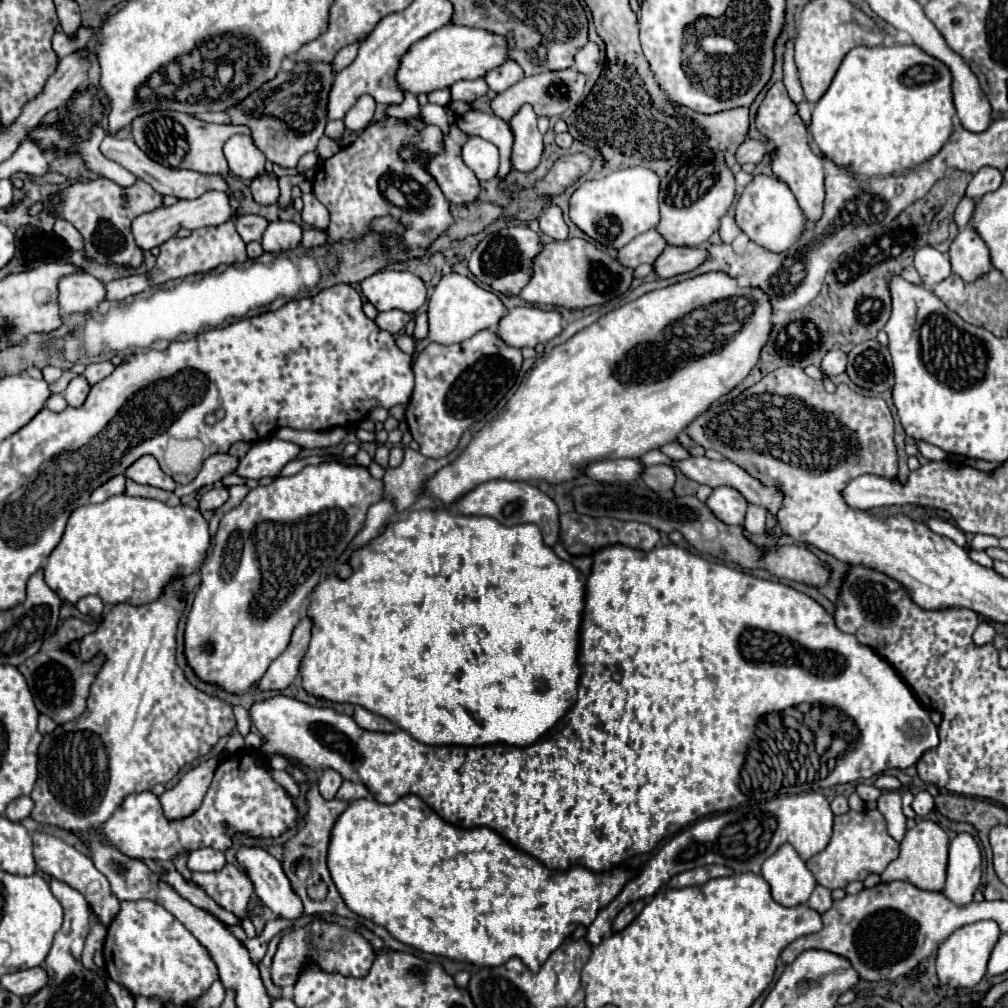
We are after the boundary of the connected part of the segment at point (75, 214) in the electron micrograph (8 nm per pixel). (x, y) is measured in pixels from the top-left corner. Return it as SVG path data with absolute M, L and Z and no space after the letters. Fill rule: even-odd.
M96 178L86 182L74 182L62 188L56 194L50 194L46 200L46 212L54 214L54 218L68 220L84 238L84 254L86 258L108 266L124 266L124 268L140 268L144 262L144 252L136 244L132 234L132 222L136 216L144 212L152 212L162 208L162 194L152 190L144 180L136 178L136 182L128 188L108 180Z

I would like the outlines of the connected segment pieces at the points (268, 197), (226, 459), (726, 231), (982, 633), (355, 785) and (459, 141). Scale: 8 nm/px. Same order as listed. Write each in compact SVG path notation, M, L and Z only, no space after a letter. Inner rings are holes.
M262 172L252 180L250 190L252 190L252 196L258 204L276 204L278 194L280 194L278 178L268 172Z
M214 454L208 460L204 460L198 476L188 486L176 486L174 494L186 496L186 494L192 494L204 486L212 486L214 482L232 474L236 466L238 466L238 458L232 458L230 454Z
M724 216L720 220L720 236L722 236L724 242L732 242L738 232L740 232L740 228L736 226L736 222L730 216Z
M982 620L980 626L978 626L976 632L974 632L974 644L976 644L976 646L986 646L986 644L992 642L994 634L996 634L996 632L994 632L992 624L986 622L986 620Z
M344 780L338 794L336 794L336 800L344 800L344 802L354 802L354 800L360 800L360 798L366 798L368 796L368 790L364 784L360 782L350 782L350 780Z
M452 124L448 136L444 136L446 150L442 152L442 156L424 160L426 170L438 180L438 186L442 188L448 202L462 206L476 202L480 194L478 178L460 158L460 148L466 138L468 136Z

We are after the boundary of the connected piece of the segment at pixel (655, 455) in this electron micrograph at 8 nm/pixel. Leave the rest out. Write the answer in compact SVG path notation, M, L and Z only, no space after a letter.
M650 450L650 452L646 452L642 458L638 458L644 466L652 466L652 464L668 464L670 462L670 458L668 456L664 456L662 452L658 452L658 450Z

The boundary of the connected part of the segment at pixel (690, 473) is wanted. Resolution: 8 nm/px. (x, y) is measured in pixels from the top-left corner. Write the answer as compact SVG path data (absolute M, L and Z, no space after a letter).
M690 456L686 460L672 460L672 468L678 468L688 480L698 484L706 484L710 488L730 486L736 488L750 504L760 504L772 514L776 514L782 494L778 488L766 488L756 478L752 478L746 470L738 468L738 464L730 460L710 460L706 456Z

